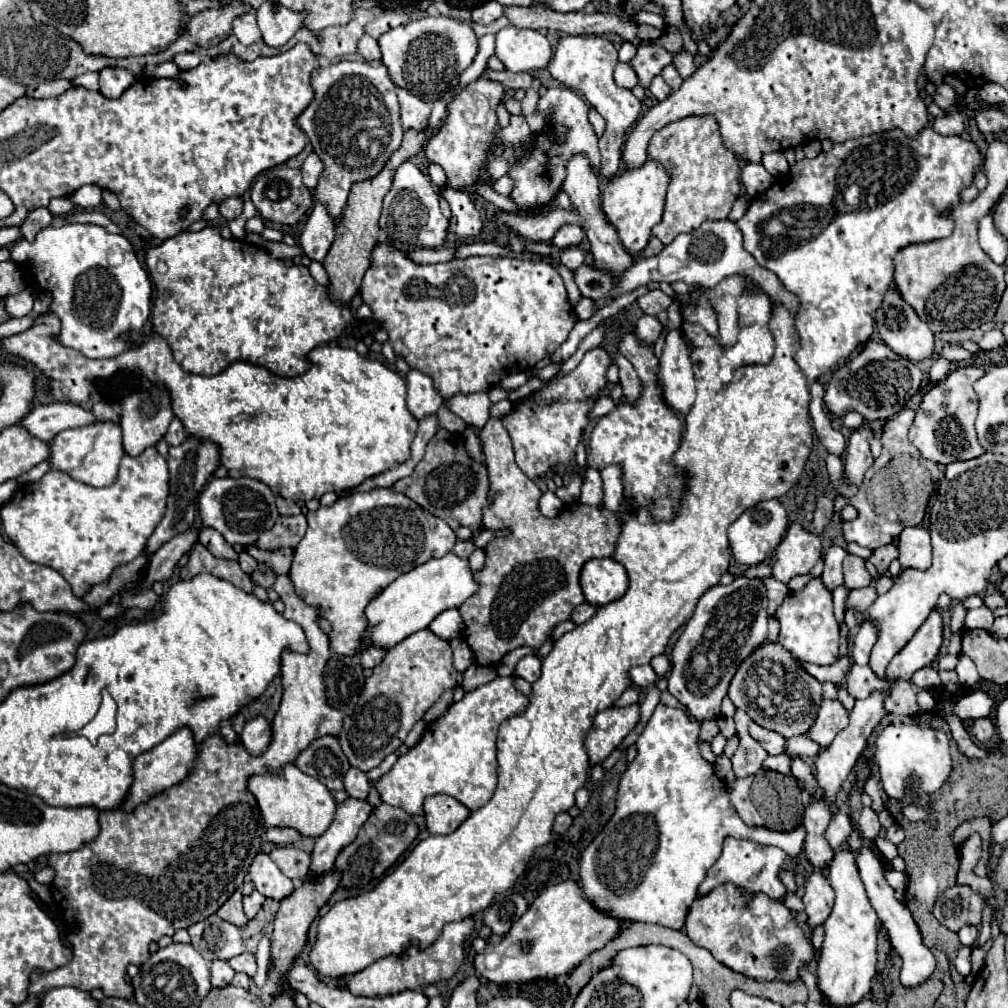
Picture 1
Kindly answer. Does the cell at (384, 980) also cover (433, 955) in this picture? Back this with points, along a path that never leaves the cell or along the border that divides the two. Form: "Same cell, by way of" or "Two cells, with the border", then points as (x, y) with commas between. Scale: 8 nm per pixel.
Same cell, by way of (401, 984), (410, 965)

